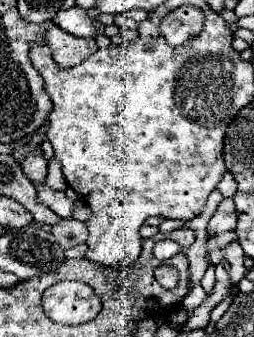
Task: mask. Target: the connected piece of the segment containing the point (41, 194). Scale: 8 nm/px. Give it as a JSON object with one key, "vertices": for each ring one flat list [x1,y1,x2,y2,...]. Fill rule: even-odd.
{"vertices":[[45,182,43,184,35,184,37,188,37,200,47,206,49,210,53,210,57,216,61,218,71,218,73,212,73,202,65,196,65,192,61,190,51,190]]}

